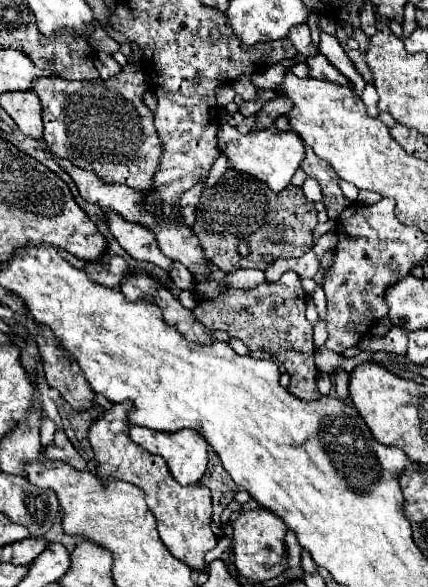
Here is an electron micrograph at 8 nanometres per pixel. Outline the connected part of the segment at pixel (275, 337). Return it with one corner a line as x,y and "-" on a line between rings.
292,271
284,273
278,283
262,283
254,289
232,289
228,287
214,299
200,299
192,309
194,317
212,331
226,331
230,337
244,341
250,351
266,351
276,355
292,375
288,391
298,399
318,399
316,387
316,365
314,365
314,343
312,325
306,319
306,291
300,285
300,277

